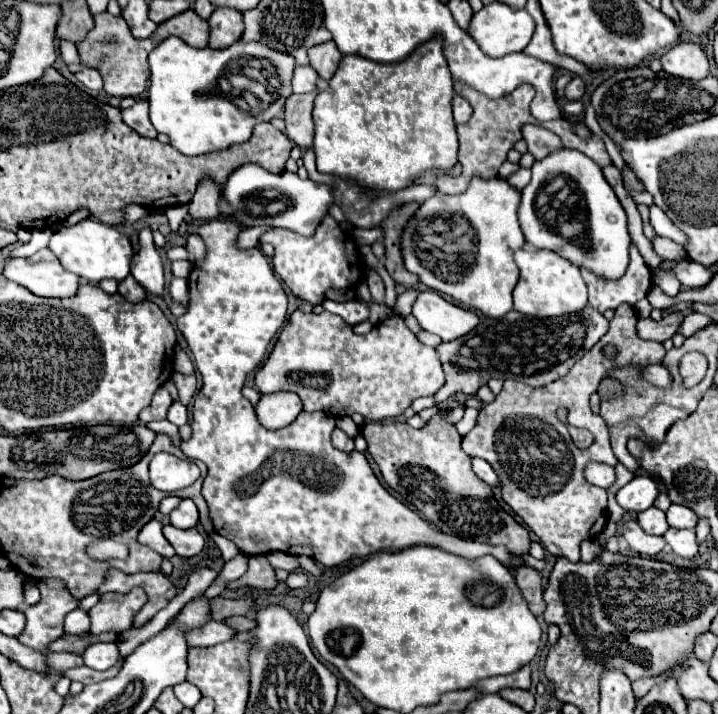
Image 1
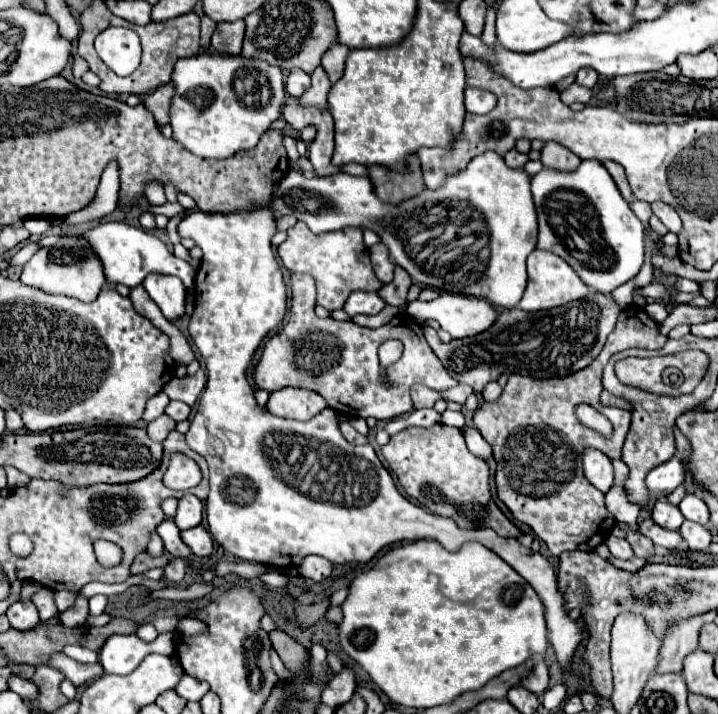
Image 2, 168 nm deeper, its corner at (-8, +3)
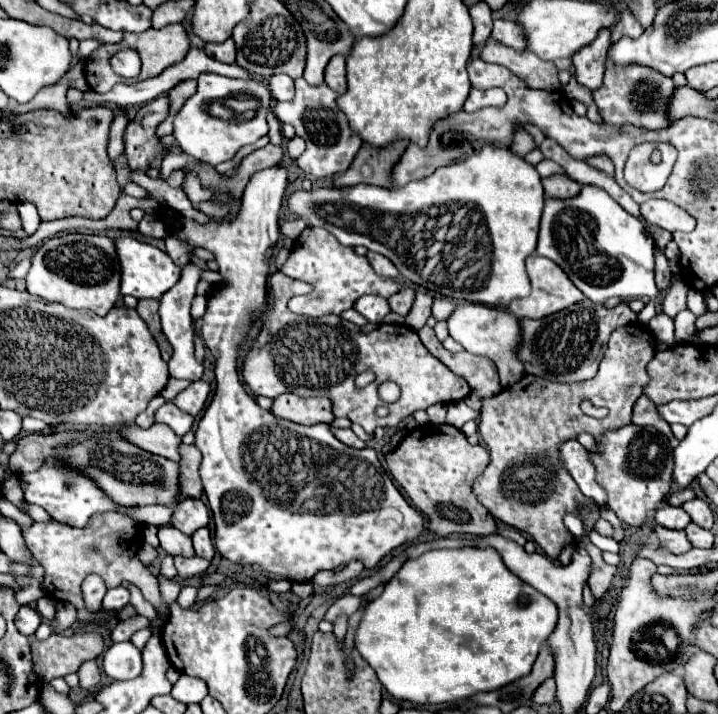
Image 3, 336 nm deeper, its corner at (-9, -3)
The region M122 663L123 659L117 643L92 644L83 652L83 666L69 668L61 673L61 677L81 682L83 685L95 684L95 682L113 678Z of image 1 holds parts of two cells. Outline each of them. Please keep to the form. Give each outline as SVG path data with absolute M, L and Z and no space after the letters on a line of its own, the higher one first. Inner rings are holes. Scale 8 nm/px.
M115 642L92 644L83 652L83 665L98 671L106 671L115 667L121 659L118 645Z
M123 659L116 663L115 667L109 668L106 671L93 670L88 666L69 668L69 670L61 673L61 677L69 678L71 681L81 682L83 685L95 684L95 682L102 682L104 679L110 679L115 676L122 666Z

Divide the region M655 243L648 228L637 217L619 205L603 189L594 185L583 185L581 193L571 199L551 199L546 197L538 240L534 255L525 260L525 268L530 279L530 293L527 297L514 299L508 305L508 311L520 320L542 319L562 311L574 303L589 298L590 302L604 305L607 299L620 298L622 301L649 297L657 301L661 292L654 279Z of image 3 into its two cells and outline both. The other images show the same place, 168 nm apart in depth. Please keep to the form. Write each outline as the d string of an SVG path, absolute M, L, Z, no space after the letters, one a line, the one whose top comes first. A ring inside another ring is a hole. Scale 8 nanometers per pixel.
M583 185L581 193L571 199L545 199L535 254L557 263L578 291L598 306L604 305L610 297L620 298L622 301L649 297L652 301L657 301L657 295L661 297L662 294L654 279L656 250L645 224L625 211L622 205L599 187Z
M536 254L529 255L525 260L525 268L530 279L530 293L527 297L514 299L508 305L508 311L520 320L542 319L585 299L585 295L578 291L577 287L570 282L568 275L554 261Z

